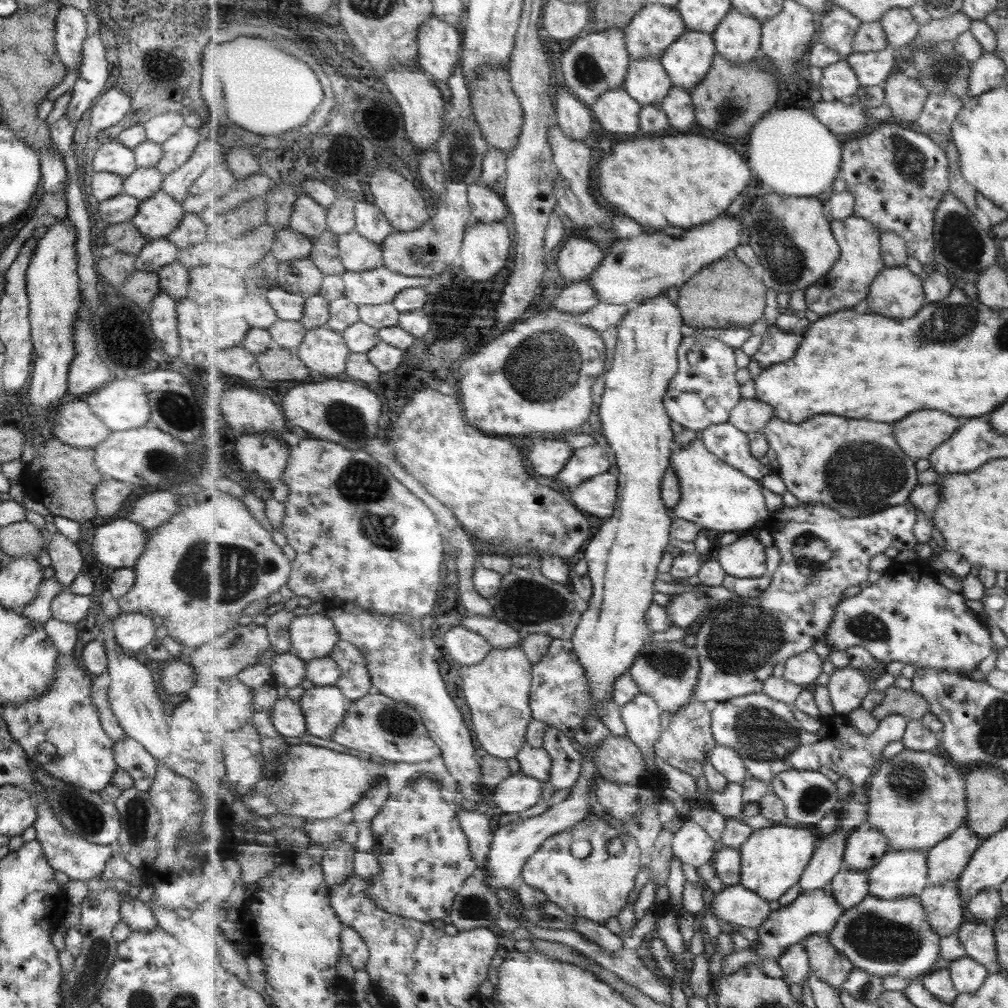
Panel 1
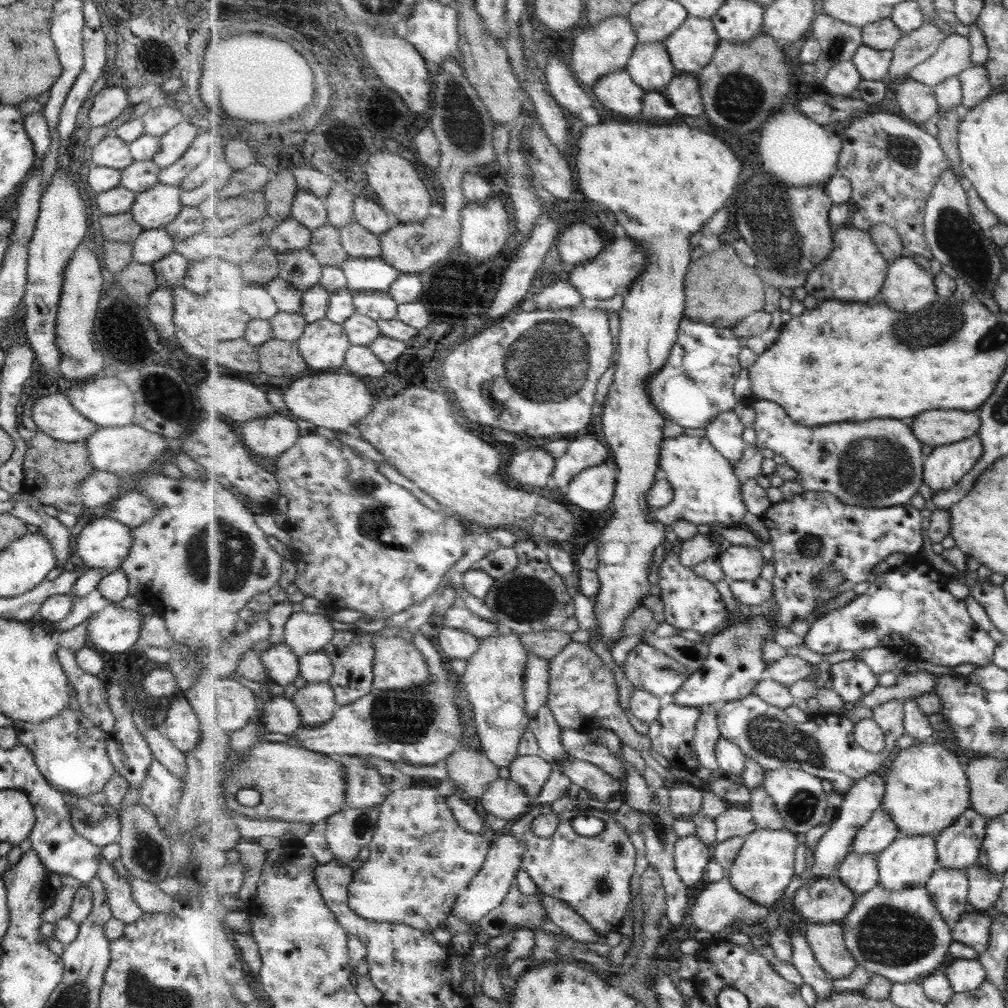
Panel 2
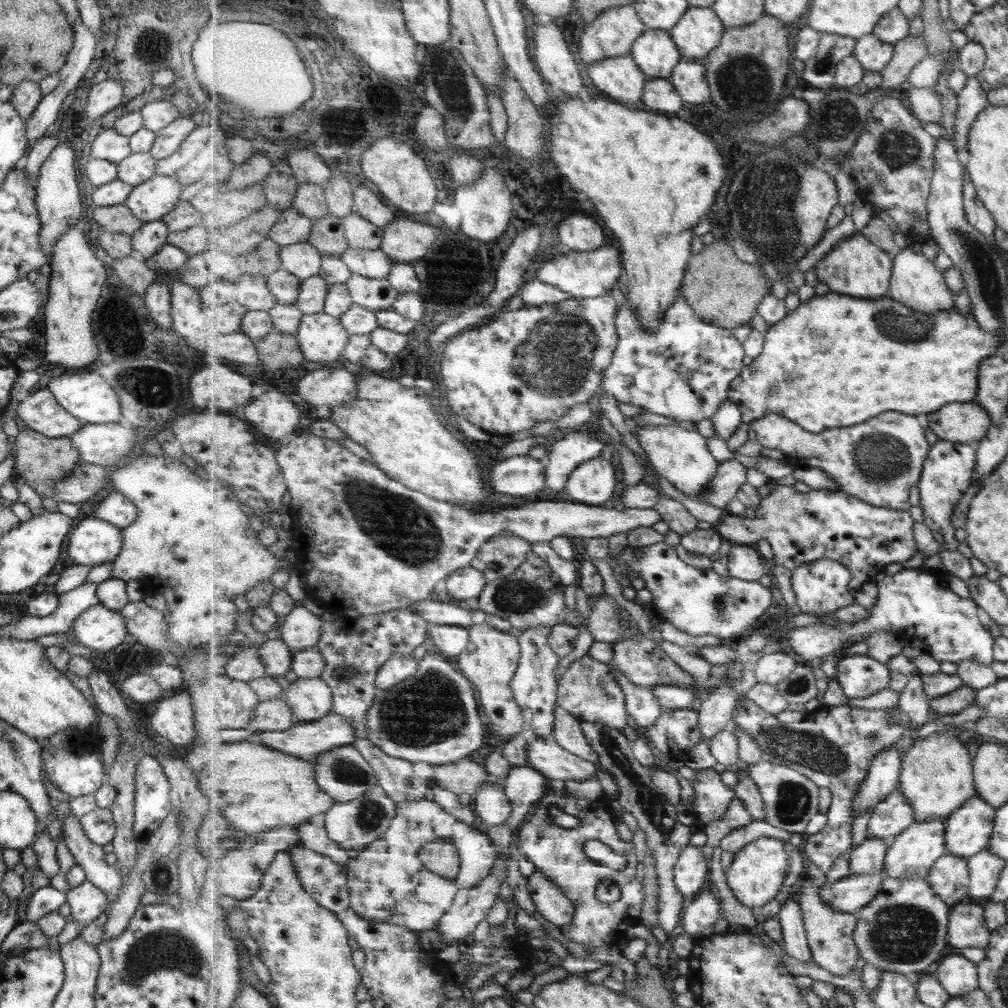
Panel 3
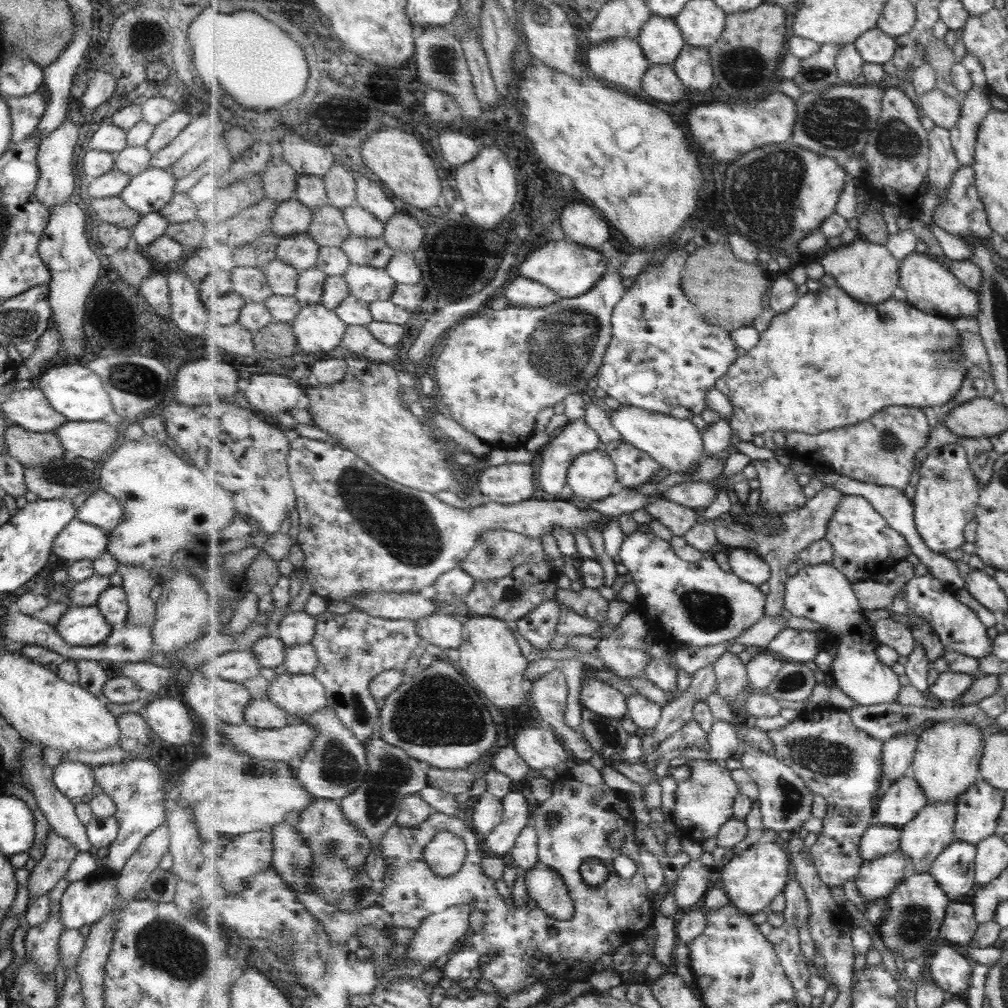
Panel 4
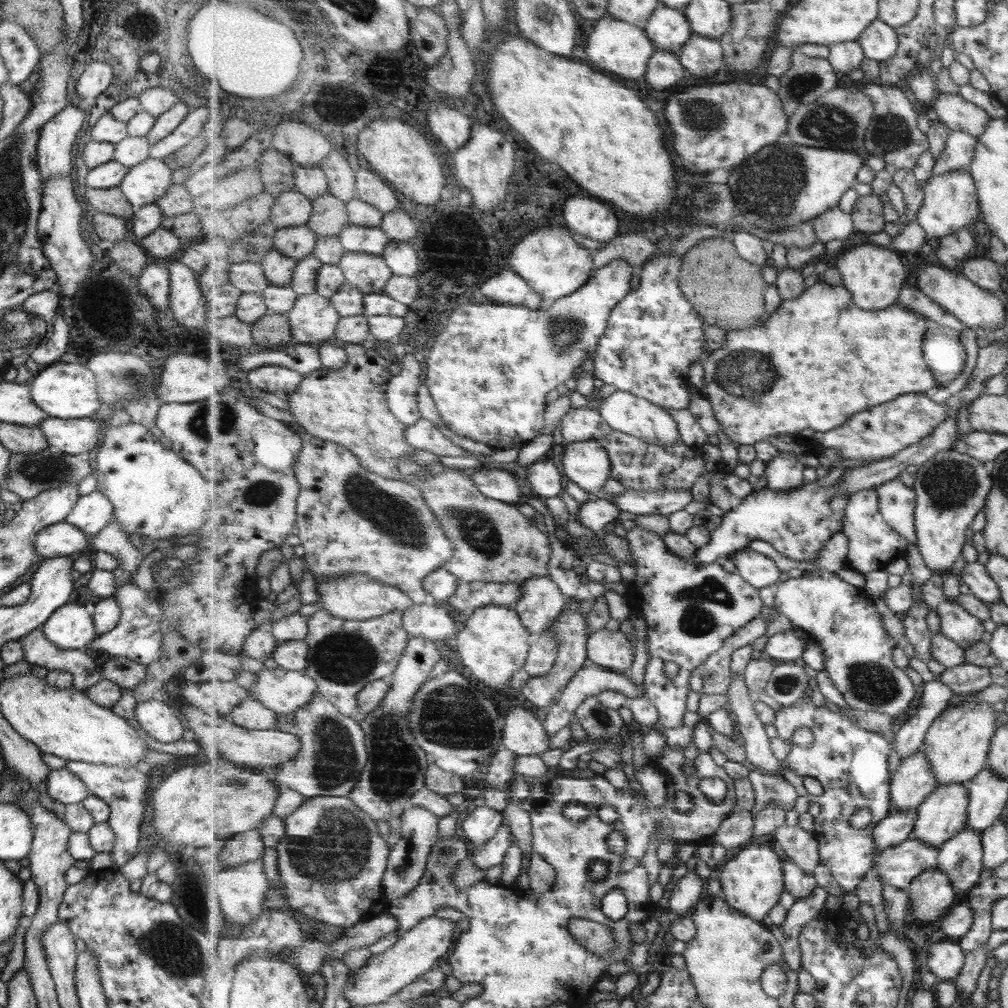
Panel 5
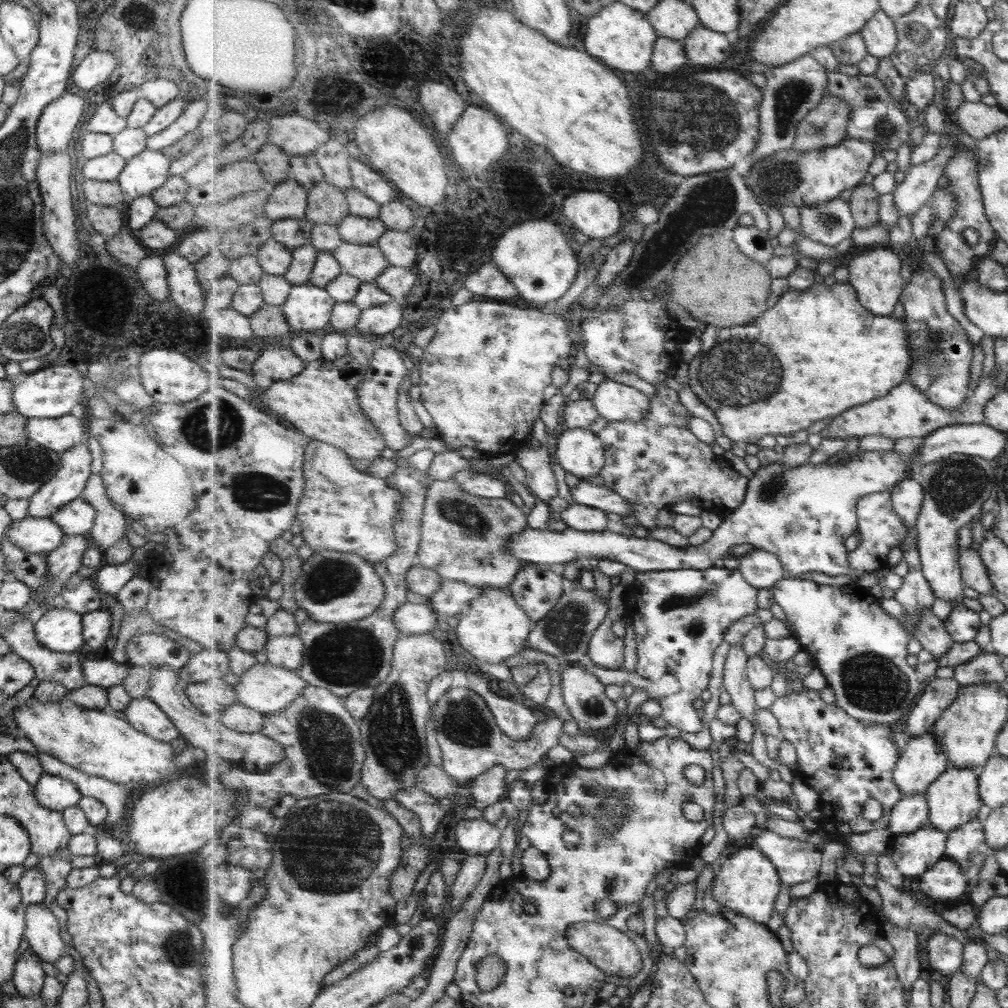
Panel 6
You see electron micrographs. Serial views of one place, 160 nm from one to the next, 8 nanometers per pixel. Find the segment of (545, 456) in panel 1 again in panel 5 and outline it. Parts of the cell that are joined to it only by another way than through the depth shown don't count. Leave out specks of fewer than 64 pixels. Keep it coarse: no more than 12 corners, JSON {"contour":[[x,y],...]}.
{"contour":[[512,471],[470,474],[484,496],[516,506],[524,501]]}

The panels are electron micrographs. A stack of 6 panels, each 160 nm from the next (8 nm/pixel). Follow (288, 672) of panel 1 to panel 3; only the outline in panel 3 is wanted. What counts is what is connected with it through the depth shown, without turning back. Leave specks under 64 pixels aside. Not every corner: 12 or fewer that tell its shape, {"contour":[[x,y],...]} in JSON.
{"contour":[[267,639],[257,650],[267,674],[285,676],[294,652],[281,639]]}

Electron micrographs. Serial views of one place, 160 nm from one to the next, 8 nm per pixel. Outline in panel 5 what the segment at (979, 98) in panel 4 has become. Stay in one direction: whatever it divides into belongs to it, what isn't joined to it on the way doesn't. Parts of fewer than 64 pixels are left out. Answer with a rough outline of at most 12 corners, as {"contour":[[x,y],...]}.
{"contour":[[953,131],[931,176],[969,170],[978,137]]}

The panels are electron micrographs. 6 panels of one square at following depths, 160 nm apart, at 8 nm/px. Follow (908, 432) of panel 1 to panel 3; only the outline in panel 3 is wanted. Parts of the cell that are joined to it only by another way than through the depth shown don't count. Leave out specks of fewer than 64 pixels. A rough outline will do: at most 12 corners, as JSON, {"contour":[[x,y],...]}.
{"contour":[[980,404],[923,417],[938,439],[976,447],[992,425]]}

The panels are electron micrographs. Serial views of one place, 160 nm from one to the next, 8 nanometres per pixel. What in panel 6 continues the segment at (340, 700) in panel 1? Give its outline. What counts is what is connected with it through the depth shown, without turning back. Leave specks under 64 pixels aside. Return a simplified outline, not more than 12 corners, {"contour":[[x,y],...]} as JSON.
{"contour":[[251,666],[234,687],[239,703],[268,715],[302,696],[296,670]]}

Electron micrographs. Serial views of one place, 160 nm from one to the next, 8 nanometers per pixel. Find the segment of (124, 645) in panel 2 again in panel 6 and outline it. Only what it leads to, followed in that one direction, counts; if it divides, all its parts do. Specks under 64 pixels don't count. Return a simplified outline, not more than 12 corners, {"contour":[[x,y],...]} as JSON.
{"contour":[[49,610],[33,625],[47,650],[73,653],[84,643],[81,618]]}

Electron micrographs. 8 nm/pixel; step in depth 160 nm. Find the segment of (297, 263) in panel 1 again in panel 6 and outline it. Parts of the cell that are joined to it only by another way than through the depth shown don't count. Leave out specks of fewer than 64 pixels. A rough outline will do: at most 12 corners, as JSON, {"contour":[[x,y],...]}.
{"contour":[[279,219],[272,237],[293,250],[312,242],[314,222]]}

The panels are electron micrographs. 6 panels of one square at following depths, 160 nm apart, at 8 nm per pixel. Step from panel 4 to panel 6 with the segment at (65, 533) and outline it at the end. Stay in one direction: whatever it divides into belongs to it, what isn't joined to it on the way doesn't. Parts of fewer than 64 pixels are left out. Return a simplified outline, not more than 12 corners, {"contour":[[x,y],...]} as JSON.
{"contour":[[50,517],[12,522],[7,541],[27,553],[47,554],[65,538]]}

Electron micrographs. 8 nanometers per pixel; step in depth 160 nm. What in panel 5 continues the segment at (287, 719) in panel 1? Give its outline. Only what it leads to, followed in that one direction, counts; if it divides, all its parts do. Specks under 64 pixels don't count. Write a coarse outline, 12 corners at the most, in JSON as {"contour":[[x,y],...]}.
{"contour":[[249,698],[226,717],[251,730],[271,730],[274,710]]}

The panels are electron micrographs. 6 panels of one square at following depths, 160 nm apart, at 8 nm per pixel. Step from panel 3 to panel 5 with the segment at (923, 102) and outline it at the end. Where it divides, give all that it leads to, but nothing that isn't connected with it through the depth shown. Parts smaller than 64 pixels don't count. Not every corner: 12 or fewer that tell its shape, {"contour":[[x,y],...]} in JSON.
{"contour":[[939,93],[933,110],[953,132],[980,137],[989,114],[961,95]]}

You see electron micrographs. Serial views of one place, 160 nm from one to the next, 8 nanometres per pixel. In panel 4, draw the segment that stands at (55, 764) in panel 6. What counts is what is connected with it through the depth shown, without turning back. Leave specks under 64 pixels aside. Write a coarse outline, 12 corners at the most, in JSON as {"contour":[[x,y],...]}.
{"contour":[[147,759],[89,766],[118,829],[104,868],[118,872],[165,824],[168,788]]}

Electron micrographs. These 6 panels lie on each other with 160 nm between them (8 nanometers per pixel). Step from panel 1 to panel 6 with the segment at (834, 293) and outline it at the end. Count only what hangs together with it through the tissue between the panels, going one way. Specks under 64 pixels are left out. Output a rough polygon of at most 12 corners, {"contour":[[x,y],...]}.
{"contour":[[887,246],[854,257],[849,284],[873,314],[893,316],[906,288]]}

